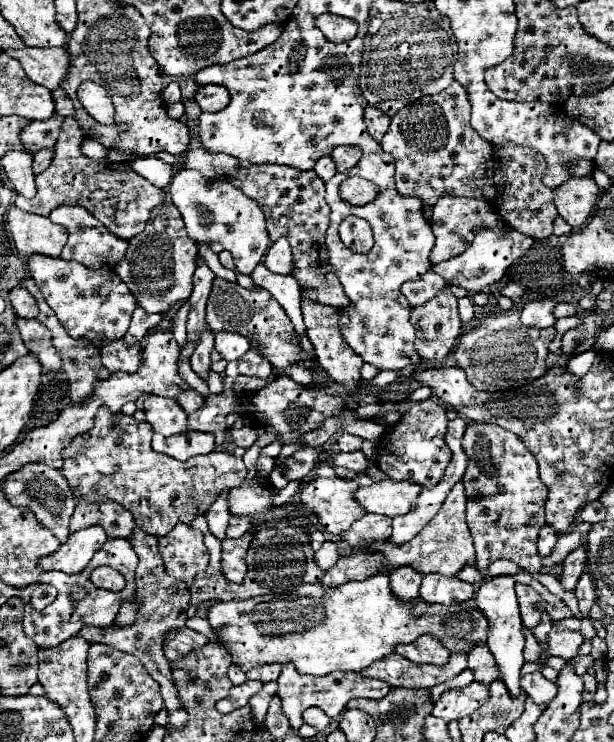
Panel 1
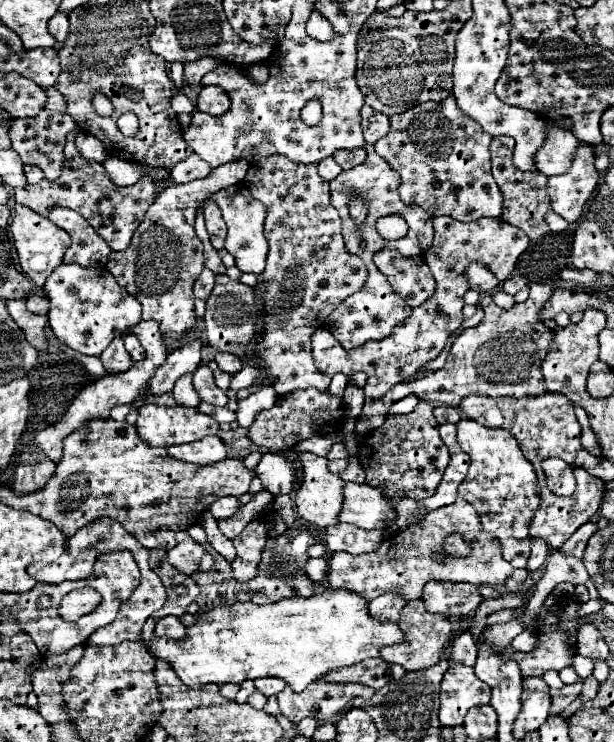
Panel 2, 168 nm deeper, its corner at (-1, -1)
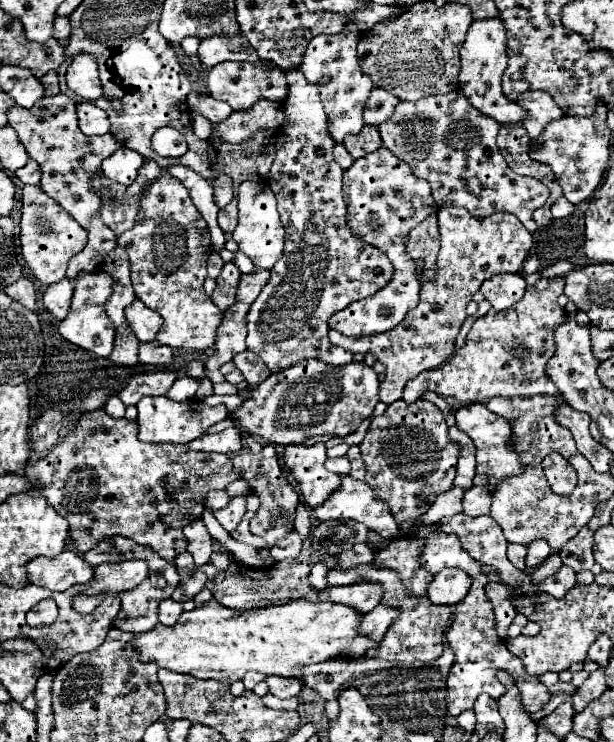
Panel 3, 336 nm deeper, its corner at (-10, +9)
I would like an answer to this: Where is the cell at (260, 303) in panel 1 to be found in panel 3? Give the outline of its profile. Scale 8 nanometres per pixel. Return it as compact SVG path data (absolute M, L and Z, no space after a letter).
M225 263L219 277L217 277L217 287L211 293L213 303L225 311L235 303L235 295L237 295L237 285L241 279L241 271L235 267L235 263Z

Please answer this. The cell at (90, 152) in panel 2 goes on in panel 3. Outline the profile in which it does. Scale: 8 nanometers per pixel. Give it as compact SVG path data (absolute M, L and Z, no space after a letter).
M77 103L77 119L79 127L85 135L105 135L109 133L107 113L93 103Z

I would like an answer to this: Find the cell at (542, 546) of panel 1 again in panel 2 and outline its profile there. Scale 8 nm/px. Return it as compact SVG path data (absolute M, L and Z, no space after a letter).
M532 539L532 555L528 559L528 571L540 569L548 559L548 547L542 543L542 539Z

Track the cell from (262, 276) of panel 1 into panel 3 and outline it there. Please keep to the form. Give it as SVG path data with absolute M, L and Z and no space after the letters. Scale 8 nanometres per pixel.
M235 251L235 259L233 259L233 263L239 267L241 273L249 273L251 269L255 269L255 265L251 263L251 259L249 259L245 253L241 253L241 251Z

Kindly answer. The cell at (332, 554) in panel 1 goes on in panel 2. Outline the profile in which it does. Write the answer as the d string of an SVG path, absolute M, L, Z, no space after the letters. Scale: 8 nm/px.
M326 557L308 559L308 563L306 563L306 575L308 575L312 581L322 581L322 579L326 577L326 571L328 571L328 561L326 561Z

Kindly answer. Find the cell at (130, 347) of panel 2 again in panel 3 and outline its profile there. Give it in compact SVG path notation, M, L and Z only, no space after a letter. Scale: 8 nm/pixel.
M153 341L151 343L139 343L139 361L143 365L165 367L165 365L171 365L173 351L165 345L155 345Z

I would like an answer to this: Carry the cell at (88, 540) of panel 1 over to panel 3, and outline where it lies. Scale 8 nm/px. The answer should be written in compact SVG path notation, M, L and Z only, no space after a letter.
M63 551L55 559L35 557L27 563L27 579L31 585L41 585L51 591L67 591L81 583L85 585L93 577L93 567L73 551Z

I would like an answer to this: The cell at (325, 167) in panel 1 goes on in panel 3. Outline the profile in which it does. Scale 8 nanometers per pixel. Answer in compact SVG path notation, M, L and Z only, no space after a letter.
M337 143L335 145L335 149L333 149L333 157L335 157L335 161L343 167L343 169L349 169L351 165L353 165L353 157L351 157L351 153L341 145L341 143Z

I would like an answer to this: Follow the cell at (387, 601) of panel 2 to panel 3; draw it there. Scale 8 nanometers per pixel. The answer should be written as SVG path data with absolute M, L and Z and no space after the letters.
M377 605L371 613L363 615L363 621L359 623L359 633L363 633L365 637L375 637L375 641L381 641L391 621L397 615L399 615L397 609L387 607L387 605Z

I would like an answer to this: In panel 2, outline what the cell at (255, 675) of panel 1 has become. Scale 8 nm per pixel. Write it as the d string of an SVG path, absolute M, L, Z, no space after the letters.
M262 677L262 679L254 679L254 685L258 687L258 691L262 691L264 695L278 695L286 683L282 683L282 679L274 679L274 677Z

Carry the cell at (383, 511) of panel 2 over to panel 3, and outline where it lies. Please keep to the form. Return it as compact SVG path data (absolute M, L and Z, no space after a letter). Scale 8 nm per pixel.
M343 475L339 489L335 489L335 493L331 493L331 497L327 497L327 501L323 505L319 505L319 509L313 509L313 517L317 521L353 519L353 521L359 521L359 523L367 525L369 529L375 529L387 541L391 541L391 539L395 539L399 535L399 527L395 525L395 519L391 517L387 505L383 501L375 499L373 489L365 481L357 481L357 479L349 477L349 475Z

